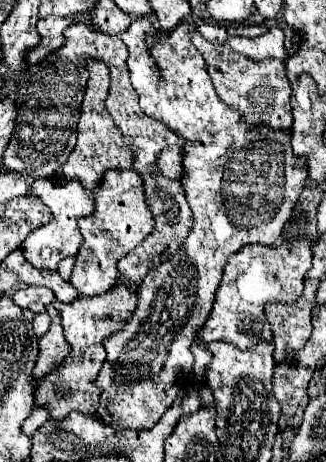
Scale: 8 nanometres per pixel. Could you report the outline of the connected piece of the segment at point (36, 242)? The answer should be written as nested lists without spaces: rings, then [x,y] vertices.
[[[38,178],[32,182],[30,190],[34,192],[34,196],[38,196],[50,210],[52,210],[52,220],[50,224],[34,230],[22,244],[22,254],[26,256],[26,262],[30,262],[32,266],[36,266],[38,270],[56,270],[58,262],[66,256],[76,256],[80,244],[82,244],[82,236],[78,230],[76,220],[80,216],[88,216],[94,210],[94,198],[92,194],[86,194],[82,184],[78,180],[70,180],[70,182],[54,182],[54,180],[46,180],[46,178]]]

